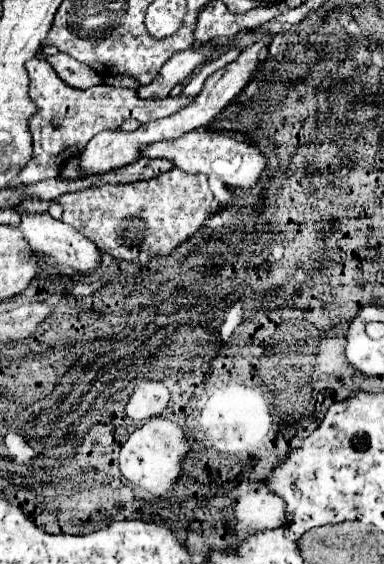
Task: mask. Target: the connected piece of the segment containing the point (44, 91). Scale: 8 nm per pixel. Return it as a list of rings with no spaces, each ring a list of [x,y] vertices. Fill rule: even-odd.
[[[39,58],[27,60],[27,74],[31,80],[29,94],[33,104],[37,106],[37,112],[29,120],[29,128],[33,134],[33,156],[27,162],[27,166],[19,172],[23,184],[35,184],[41,180],[57,178],[63,162],[83,152],[87,142],[101,130],[119,128],[127,118],[135,118],[141,124],[167,118],[177,110],[185,108],[187,104],[191,104],[193,100],[187,96],[163,98],[163,100],[139,100],[135,90],[113,88],[107,84],[93,86],[89,90],[75,90],[69,88],[45,60]]]

